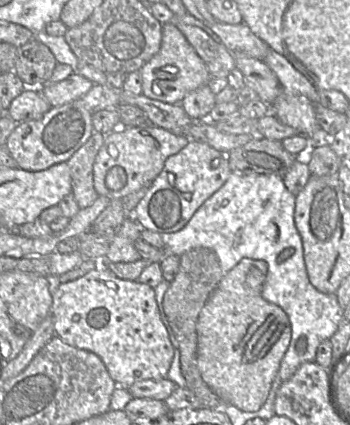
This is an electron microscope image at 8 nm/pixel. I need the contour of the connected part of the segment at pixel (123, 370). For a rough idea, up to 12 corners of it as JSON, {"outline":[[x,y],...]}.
{"outline":[[105,262],[53,288],[55,334],[118,386],[164,379],[155,290]]}

